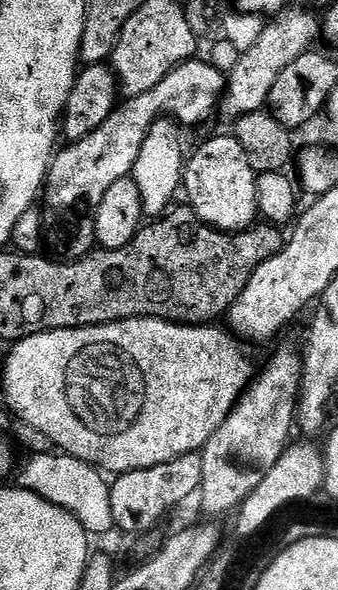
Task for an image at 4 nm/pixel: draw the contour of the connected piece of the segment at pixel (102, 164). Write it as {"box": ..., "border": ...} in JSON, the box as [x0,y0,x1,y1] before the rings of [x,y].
{"box":[44,61,227,262],"border":[[[198,61],[181,62],[156,88],[152,88],[152,92],[127,99],[126,106],[119,105],[100,128],[78,142],[69,143],[65,147],[67,150],[59,149],[55,153],[46,175],[44,194],[62,201],[62,230],[55,232],[54,242],[62,246],[61,257],[65,261],[76,262],[95,249],[94,216],[100,208],[100,200],[104,200],[104,192],[108,192],[116,180],[133,175],[140,144],[144,144],[144,136],[154,122],[169,116],[183,127],[198,126],[209,120],[213,110],[219,109],[226,92],[227,75],[216,69],[213,61]]]}

